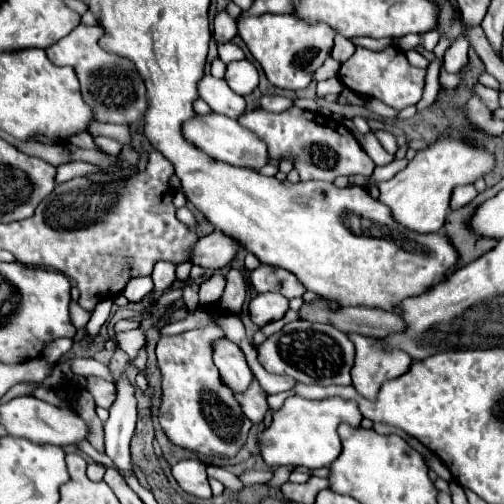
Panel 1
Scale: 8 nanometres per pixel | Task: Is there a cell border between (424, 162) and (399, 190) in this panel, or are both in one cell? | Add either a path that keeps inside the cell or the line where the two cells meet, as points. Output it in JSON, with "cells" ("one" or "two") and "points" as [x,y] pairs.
{"cells":"one","points":[[414,176]]}

